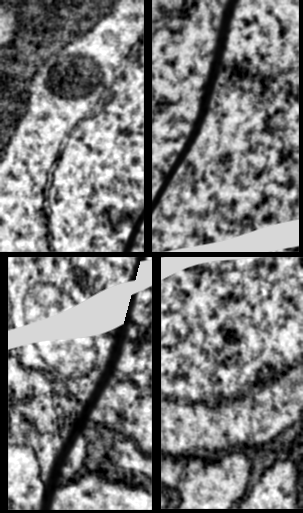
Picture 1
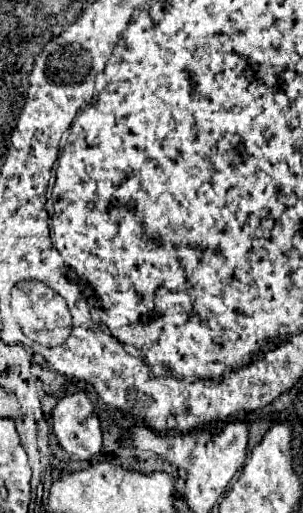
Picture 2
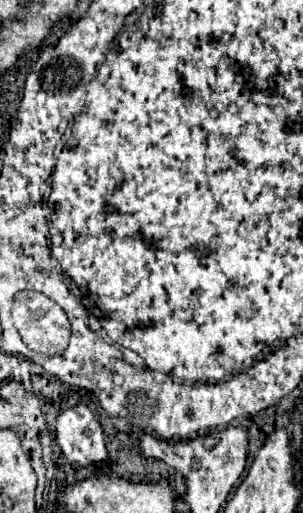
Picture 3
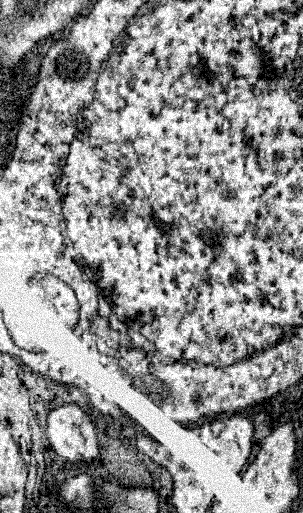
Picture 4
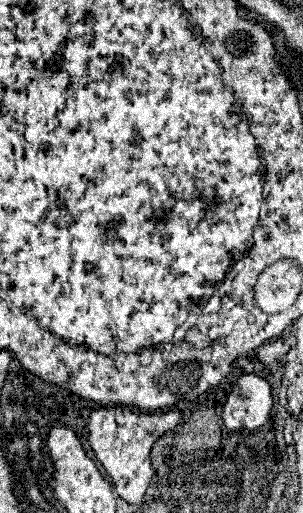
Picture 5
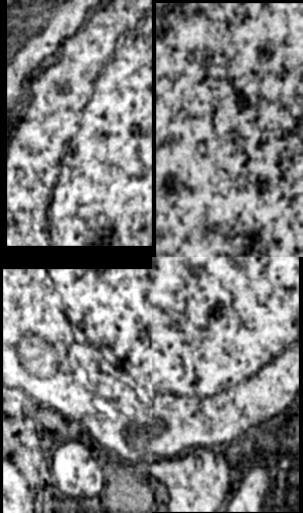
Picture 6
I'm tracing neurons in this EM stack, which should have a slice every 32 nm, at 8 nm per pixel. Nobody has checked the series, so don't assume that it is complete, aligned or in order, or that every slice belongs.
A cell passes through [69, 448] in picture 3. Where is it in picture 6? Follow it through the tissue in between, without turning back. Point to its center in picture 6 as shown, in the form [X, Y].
[77, 472]

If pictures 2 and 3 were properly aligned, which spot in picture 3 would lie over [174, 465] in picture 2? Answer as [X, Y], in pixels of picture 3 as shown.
[178, 471]

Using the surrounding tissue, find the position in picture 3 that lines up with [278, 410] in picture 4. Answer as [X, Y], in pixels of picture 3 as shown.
[270, 423]

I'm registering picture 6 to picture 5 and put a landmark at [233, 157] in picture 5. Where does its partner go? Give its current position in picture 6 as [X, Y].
[77, 200]

